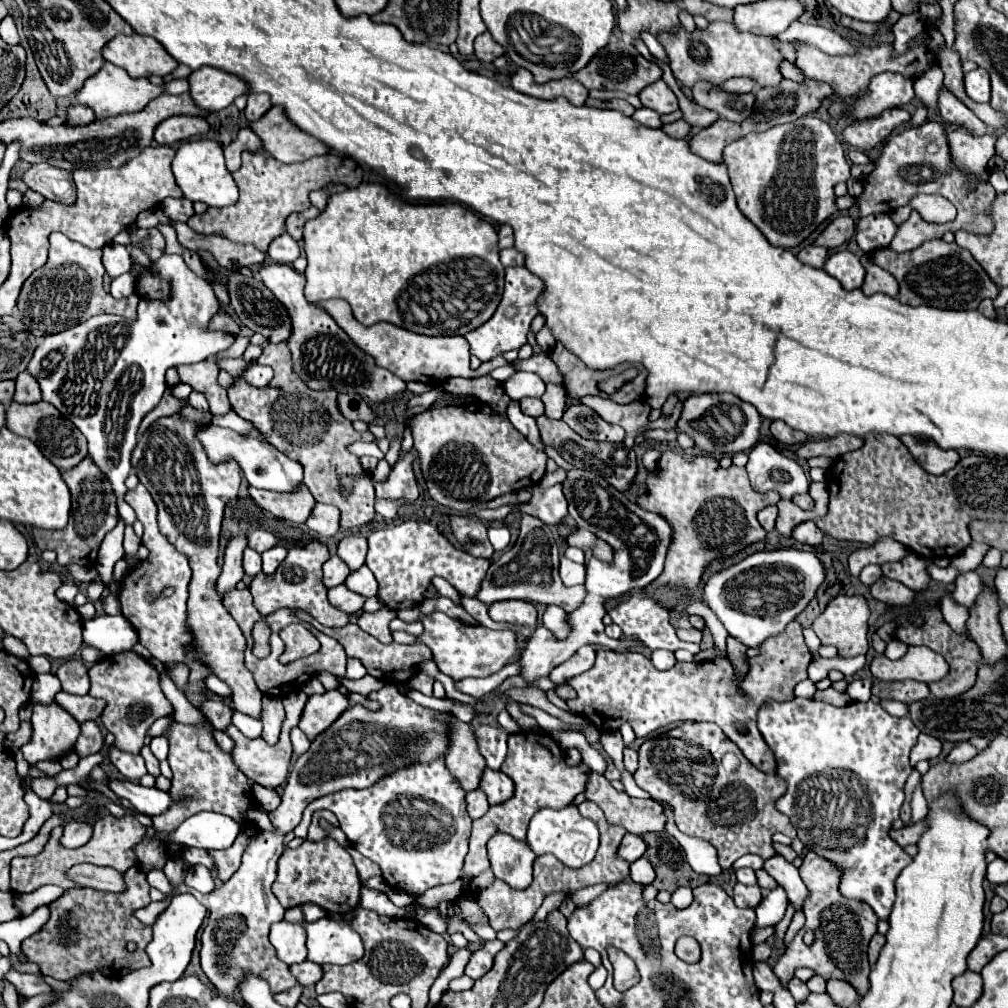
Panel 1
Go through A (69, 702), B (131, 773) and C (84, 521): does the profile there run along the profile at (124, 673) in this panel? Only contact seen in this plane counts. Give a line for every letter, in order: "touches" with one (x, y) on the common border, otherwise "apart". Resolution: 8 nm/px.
A: touches (100, 698)
B: touches (125, 750)
C: apart

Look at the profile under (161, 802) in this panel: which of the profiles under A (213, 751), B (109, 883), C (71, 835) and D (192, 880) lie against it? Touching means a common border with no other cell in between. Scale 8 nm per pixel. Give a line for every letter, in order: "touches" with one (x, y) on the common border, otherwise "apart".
A: touches (168, 807)
B: apart
C: apart
D: apart

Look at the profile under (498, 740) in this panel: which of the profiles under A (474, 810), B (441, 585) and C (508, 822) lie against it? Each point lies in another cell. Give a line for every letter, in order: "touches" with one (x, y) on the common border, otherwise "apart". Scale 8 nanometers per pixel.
A: apart
B: apart
C: touches (507, 751)

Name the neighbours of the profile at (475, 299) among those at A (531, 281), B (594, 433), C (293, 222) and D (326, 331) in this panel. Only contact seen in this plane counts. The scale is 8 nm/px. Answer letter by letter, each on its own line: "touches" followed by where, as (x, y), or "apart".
A: touches (496, 307)
B: apart
C: touches (304, 225)
D: touches (304, 293)

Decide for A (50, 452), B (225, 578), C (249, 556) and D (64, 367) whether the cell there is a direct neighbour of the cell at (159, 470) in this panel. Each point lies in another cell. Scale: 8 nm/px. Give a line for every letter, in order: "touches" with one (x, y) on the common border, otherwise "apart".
A: apart
B: touches (216, 582)
C: apart
D: touches (131, 452)

